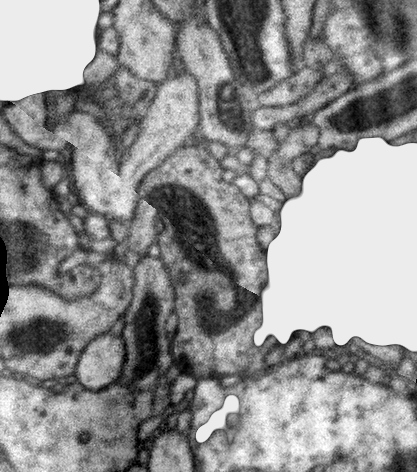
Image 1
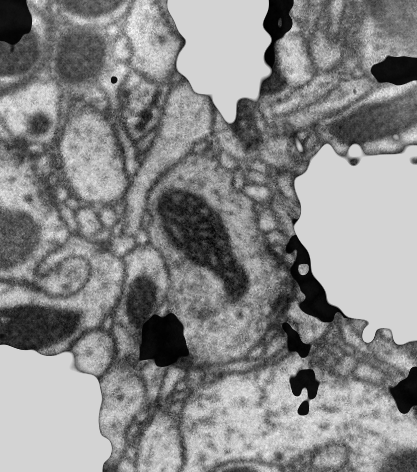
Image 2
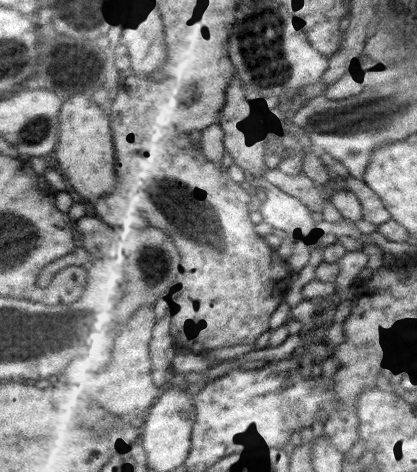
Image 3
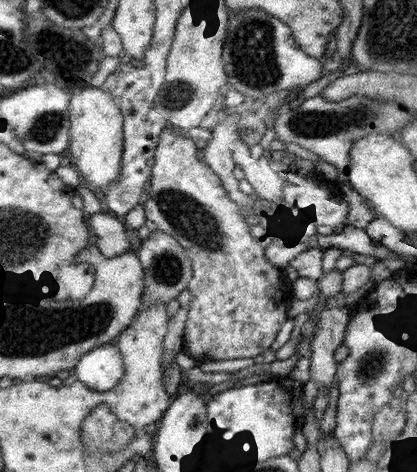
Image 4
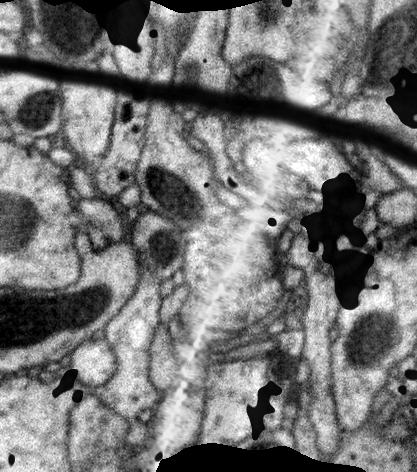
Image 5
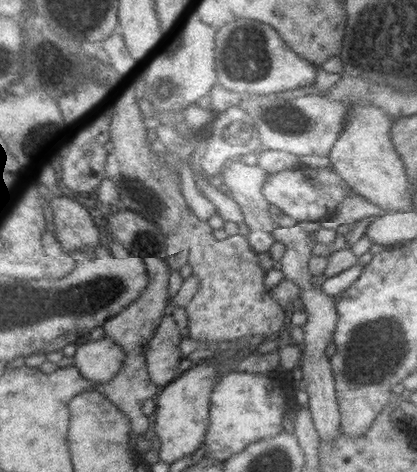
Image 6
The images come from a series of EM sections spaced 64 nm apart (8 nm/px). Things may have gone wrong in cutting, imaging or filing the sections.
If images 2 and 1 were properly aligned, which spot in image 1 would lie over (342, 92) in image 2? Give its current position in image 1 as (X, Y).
(330, 84)

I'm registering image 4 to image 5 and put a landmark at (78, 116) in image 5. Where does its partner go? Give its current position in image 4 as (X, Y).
(86, 135)

